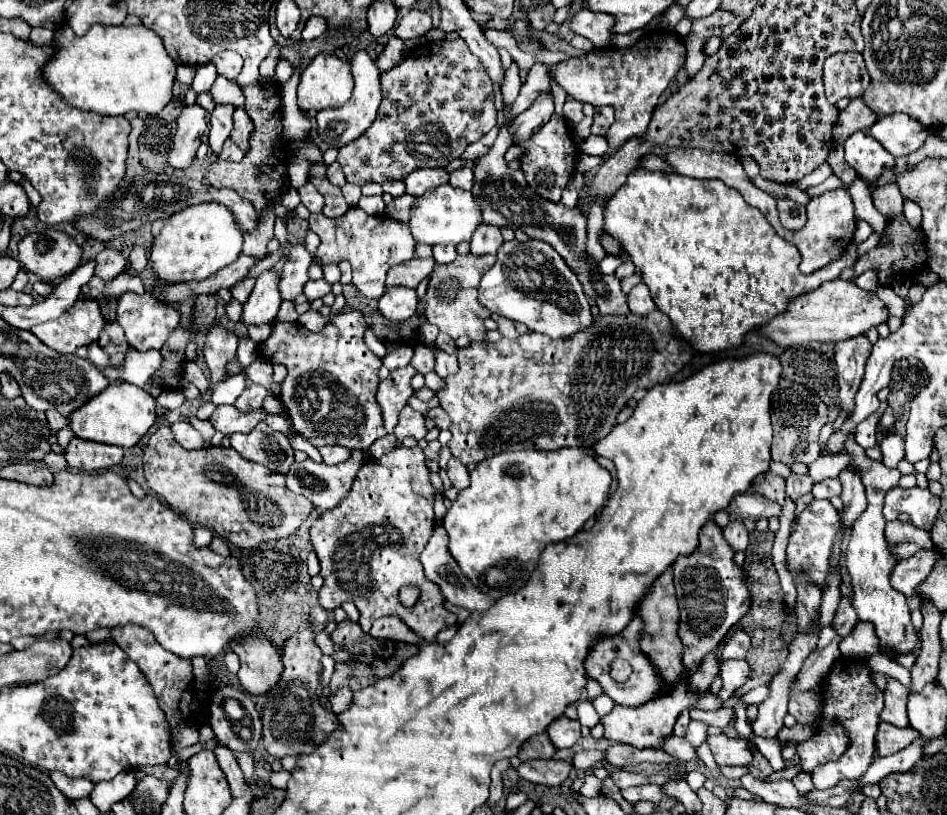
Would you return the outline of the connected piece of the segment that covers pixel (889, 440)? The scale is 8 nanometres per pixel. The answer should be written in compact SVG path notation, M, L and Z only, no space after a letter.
M889 433L880 444L882 463L889 468L896 468L905 456L904 439L895 433Z

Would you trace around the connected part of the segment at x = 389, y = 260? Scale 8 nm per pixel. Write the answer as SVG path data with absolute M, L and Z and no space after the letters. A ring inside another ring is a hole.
M351 207L337 219L329 219L323 213L311 213L309 225L321 237L321 245L315 253L317 261L321 265L349 261L353 267L353 285L371 299L379 299L385 293L385 277L393 265L415 257L415 239L407 223L395 221L389 215L367 215L361 207Z

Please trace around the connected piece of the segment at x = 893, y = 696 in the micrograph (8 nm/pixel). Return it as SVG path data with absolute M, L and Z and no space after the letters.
M887 677L887 689L883 693L885 693L885 709L881 713L881 719L897 727L909 725L907 709L905 709L909 691L895 677Z

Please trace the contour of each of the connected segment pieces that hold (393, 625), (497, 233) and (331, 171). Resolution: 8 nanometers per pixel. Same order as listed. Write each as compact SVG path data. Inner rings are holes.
M383 617L373 623L371 627L371 637L381 637L381 639L393 639L393 641L403 641L403 643L419 643L421 637L415 635L399 617Z
M479 225L479 229L475 229L473 237L471 237L471 253L473 255L485 255L491 253L495 255L499 245L503 245L503 235L501 235L501 227L495 225Z
M335 161L335 163L331 163L329 167L327 167L327 179L333 183L333 185L339 185L339 187L343 187L345 185L345 177L343 177L343 169L341 169L341 165Z

